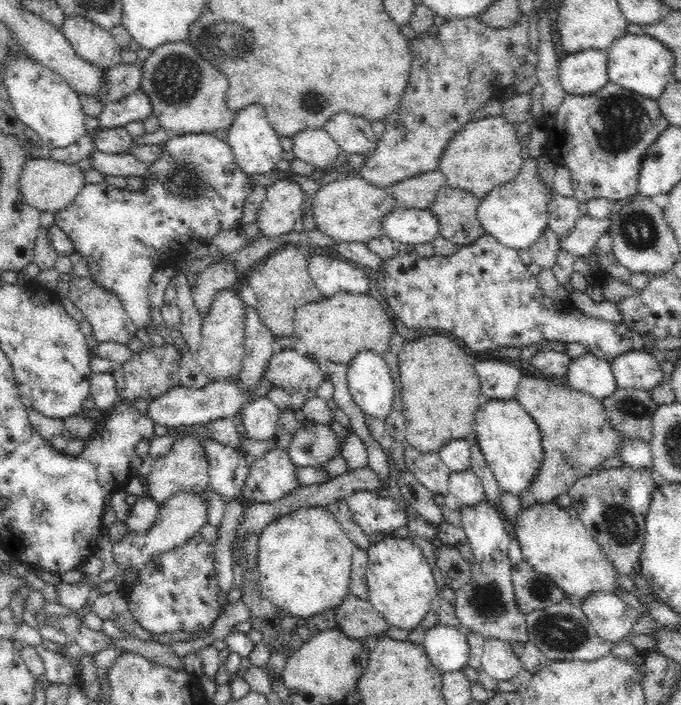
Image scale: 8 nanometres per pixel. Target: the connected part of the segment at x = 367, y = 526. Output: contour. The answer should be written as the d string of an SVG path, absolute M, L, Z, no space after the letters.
M356 491L345 499L354 521L367 536L376 532L391 535L409 522L406 513L392 496L382 497L370 491Z

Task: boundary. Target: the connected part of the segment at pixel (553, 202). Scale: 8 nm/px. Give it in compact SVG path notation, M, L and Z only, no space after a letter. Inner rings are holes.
M554 193L547 204L548 224L559 237L565 237L580 218L578 202L573 197Z

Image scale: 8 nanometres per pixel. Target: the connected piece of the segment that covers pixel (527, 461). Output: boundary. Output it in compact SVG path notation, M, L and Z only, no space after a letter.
M490 400L483 401L482 406L476 409L476 420L474 420L474 435L476 435L478 446L482 449L482 455L493 471L494 478L504 492L519 495L528 488L532 479L536 476L542 460L544 460L544 449L542 449L540 430L534 420L522 409L515 400Z

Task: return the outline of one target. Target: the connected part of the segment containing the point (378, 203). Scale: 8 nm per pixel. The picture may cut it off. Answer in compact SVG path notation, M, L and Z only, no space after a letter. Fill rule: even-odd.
M344 177L322 184L314 198L310 199L316 230L320 230L335 241L364 243L380 236L382 219L397 206L390 191L378 188L359 177Z

